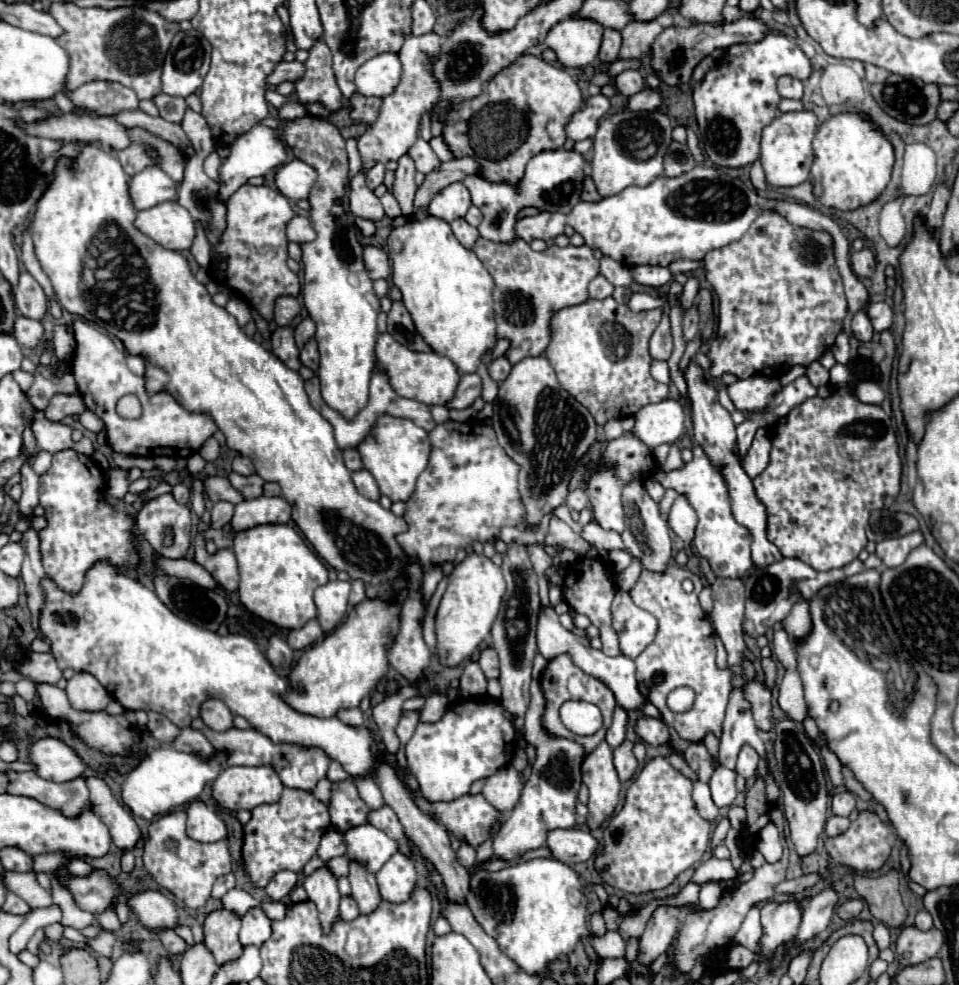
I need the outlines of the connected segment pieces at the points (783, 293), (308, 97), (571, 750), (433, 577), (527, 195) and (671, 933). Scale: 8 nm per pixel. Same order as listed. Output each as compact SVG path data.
M764 212L754 220L746 234L730 242L726 248L716 248L704 256L706 280L712 284L720 300L718 336L710 346L712 370L706 378L720 378L730 372L738 378L750 376L784 376L792 366L808 366L832 348L848 312L842 276L834 260L834 240L828 232L794 226L776 212Z
M318 40L312 46L310 58L306 60L304 66L306 66L306 74L302 80L296 82L294 88L298 102L300 104L318 102L330 112L342 110L344 96L332 72L332 52L322 40Z
M538 680L530 686L530 708L526 712L526 724L524 724L524 738L528 744L536 748L536 760L532 764L530 778L524 784L524 792L520 796L520 802L508 816L508 820L502 824L498 834L494 836L494 856L500 860L518 860L522 852L540 848L546 844L546 832L552 830L566 830L574 828L576 824L576 802L578 792L582 786L582 760L584 760L584 748L576 740L566 740L560 736L550 736L546 728L542 728L542 712L546 706L546 698L542 696L542 688Z
M432 566L432 568L428 568L428 570L424 572L422 600L424 600L426 604L430 602L430 598L432 598L432 594L434 594L434 590L436 590L436 586L438 586L440 580L442 580L442 570L440 570L440 566Z
M562 148L540 152L538 156L534 156L528 162L526 174L516 188L508 184L492 184L480 176L466 176L462 184L470 190L472 204L478 206L484 214L484 220L478 226L480 236L492 242L512 242L516 238L514 224L520 208L534 206L550 212L570 212L570 208L574 208L574 204L580 202L582 180L584 180L584 156L578 154L576 150L568 152Z
M658 906L654 910L640 938L638 960L644 966L650 966L654 958L668 952L678 932L678 916L680 916L680 908L674 908L674 906Z

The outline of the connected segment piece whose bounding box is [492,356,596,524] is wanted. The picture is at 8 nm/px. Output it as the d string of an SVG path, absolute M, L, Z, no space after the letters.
M546 356L520 360L500 384L492 428L506 454L520 464L520 494L526 506L526 524L538 524L554 508L566 504L568 482L576 462L596 442L596 422L556 380Z

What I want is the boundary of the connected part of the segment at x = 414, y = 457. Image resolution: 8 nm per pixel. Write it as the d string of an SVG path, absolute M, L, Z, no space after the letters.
M384 414L378 418L376 428L370 432L370 436L358 446L358 452L362 456L364 468L376 478L382 494L392 502L406 502L416 488L416 478L428 464L430 442L426 430L416 426L414 422Z

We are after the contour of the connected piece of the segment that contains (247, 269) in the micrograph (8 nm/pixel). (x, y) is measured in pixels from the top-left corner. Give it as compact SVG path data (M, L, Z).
M248 186L238 188L228 200L228 228L222 242L214 248L214 254L228 256L228 268L224 272L226 282L254 306L264 320L272 320L274 302L278 296L298 296L300 278L286 266L288 238L286 226L296 216L294 206L272 186Z

